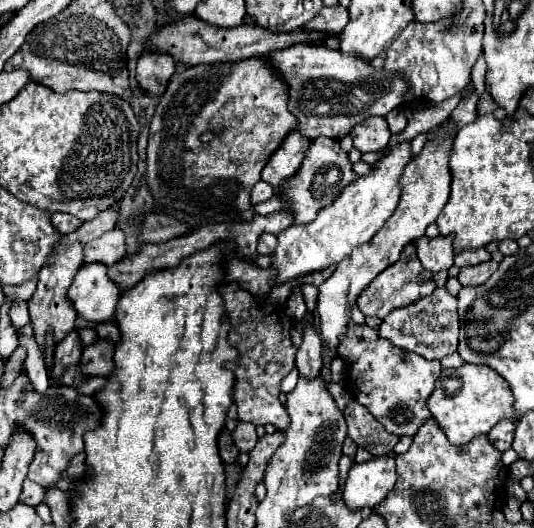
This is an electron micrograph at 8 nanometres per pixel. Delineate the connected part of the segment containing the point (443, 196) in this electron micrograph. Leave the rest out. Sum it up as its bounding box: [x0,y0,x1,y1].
[317,138,451,358]

